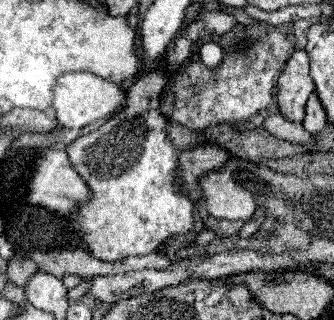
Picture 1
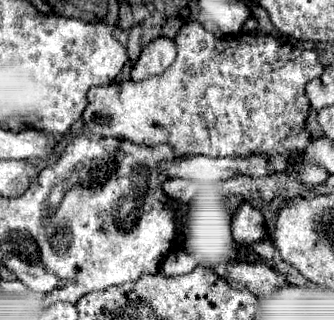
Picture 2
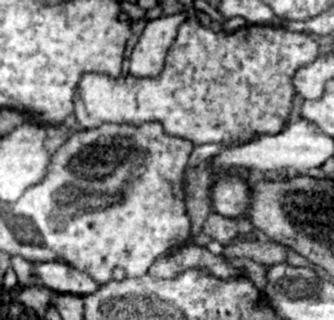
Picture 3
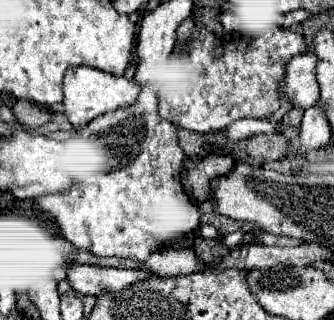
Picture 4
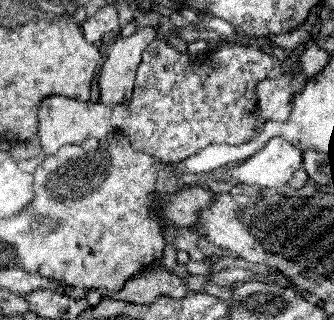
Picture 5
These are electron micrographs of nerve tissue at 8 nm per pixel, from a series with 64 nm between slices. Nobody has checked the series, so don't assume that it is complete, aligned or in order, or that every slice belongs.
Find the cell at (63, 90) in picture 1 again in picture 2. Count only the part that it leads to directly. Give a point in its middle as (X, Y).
(242, 95)

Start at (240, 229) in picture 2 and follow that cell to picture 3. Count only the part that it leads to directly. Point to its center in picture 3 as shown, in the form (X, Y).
(231, 198)

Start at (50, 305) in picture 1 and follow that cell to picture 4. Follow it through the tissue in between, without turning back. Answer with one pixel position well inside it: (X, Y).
(43, 294)

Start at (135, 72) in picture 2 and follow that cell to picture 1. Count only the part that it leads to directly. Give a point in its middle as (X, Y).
(130, 165)

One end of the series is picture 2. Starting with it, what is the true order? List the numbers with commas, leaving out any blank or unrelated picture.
2, 3, 5, 4, 1

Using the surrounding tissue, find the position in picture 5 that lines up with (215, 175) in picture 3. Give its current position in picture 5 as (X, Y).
(186, 197)

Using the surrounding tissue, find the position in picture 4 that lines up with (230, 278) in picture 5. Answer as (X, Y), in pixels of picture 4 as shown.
(257, 257)

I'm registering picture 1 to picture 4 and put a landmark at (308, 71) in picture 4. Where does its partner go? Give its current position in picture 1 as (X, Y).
(305, 71)

